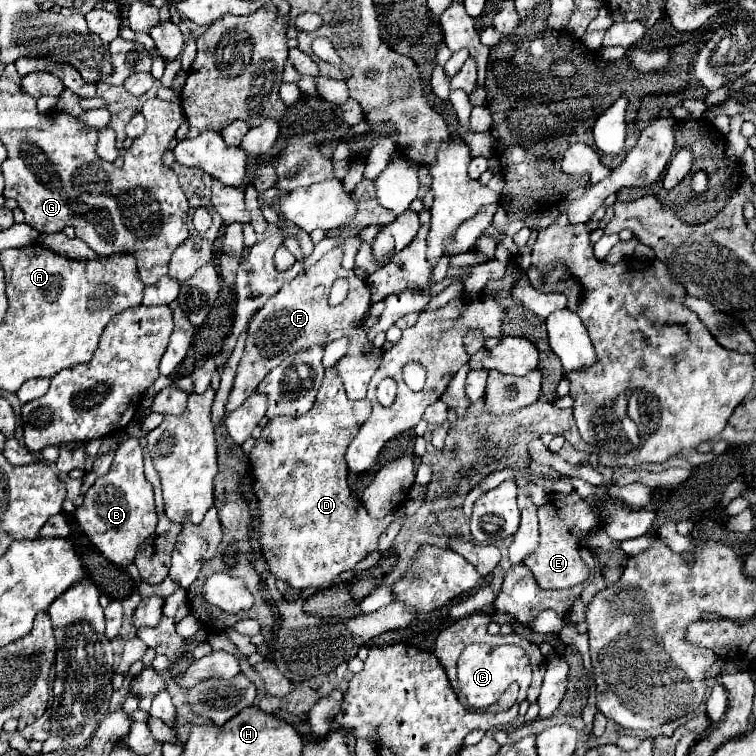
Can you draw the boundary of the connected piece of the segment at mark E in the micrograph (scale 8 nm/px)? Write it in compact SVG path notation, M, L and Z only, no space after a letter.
M572 491L570 495L550 495L550 501L554 503L546 503L538 509L540 543L538 549L534 549L534 553L526 557L524 565L530 569L542 589L568 589L584 583L590 575L590 569L584 565L578 547L580 541L600 525L600 521L596 511L584 499L580 499L576 491Z

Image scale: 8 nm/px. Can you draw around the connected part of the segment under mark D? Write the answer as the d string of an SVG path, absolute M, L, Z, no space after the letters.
M334 367L326 369L322 387L318 389L314 409L304 415L296 417L274 417L262 429L260 439L256 439L254 449L250 451L250 467L254 475L254 495L260 509L260 545L262 555L266 559L268 571L286 581L292 589L306 589L306 587L320 587L332 581L342 571L354 569L358 561L362 561L368 553L378 551L378 537L382 531L401 516L404 516L403 506L399 506L384 517L372 519L366 513L366 507L350 495L346 475L348 467L344 461L346 447L356 437L358 429L370 417L372 405L368 399L350 401L346 391L342 389L342 381L338 379Z

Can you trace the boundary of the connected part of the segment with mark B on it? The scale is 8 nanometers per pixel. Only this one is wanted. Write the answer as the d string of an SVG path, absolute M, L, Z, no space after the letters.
M136 437L120 443L114 453L110 471L98 477L94 485L86 491L84 503L74 511L74 517L82 531L88 535L88 539L110 563L124 567L134 561L138 547L154 533L158 521L154 511L152 485L144 477L142 445Z

